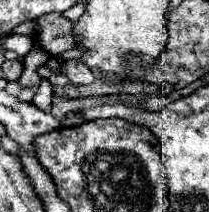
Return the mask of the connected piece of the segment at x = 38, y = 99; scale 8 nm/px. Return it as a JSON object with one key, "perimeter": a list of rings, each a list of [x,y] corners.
{"perimeter":[[[41,77],[41,85],[37,89],[37,95],[33,97],[33,103],[45,113],[51,111],[51,89],[53,89],[53,85],[49,83],[49,79]]]}

